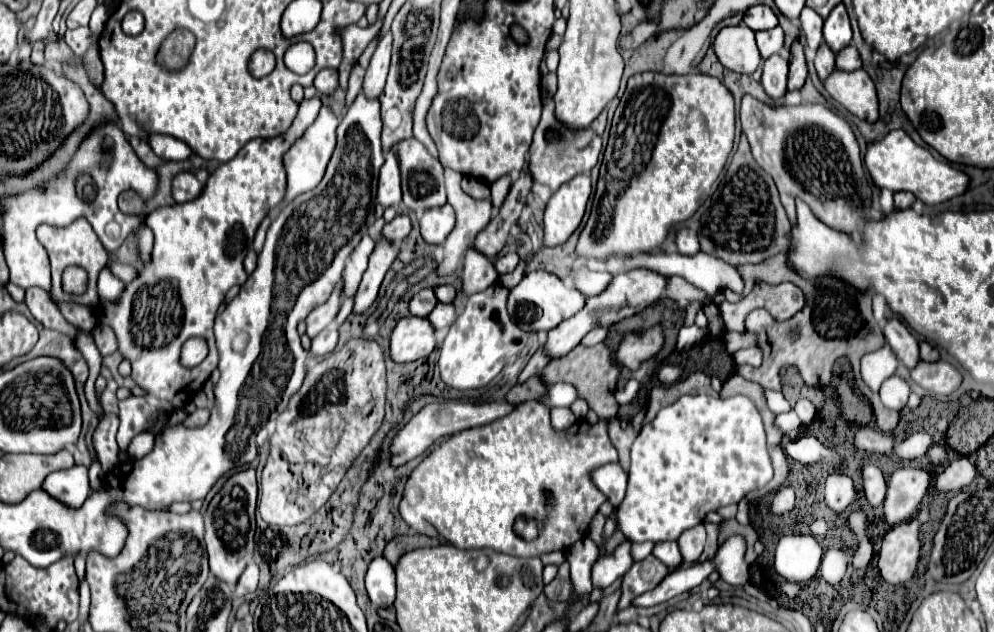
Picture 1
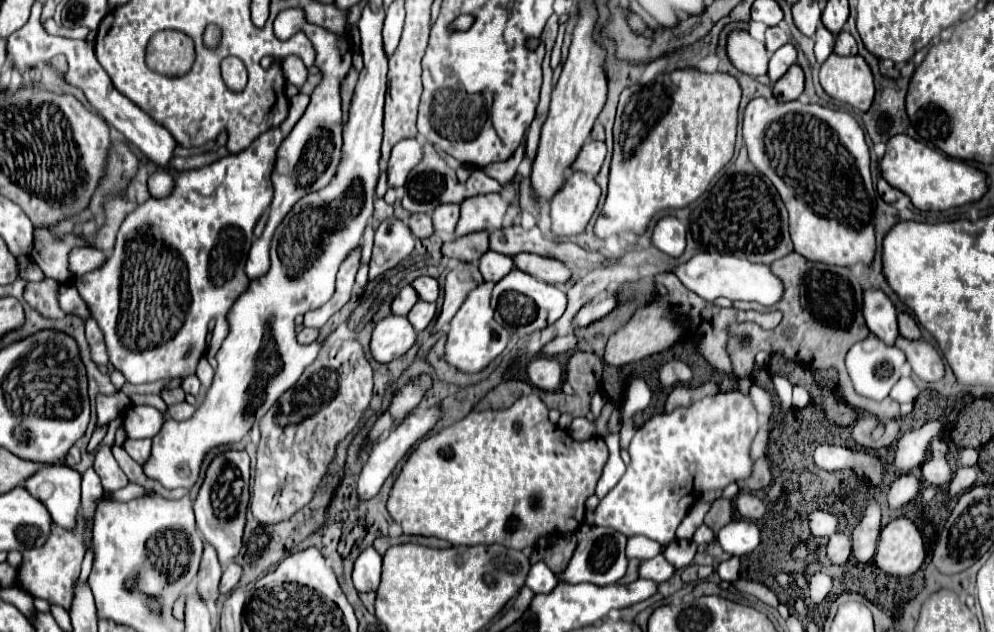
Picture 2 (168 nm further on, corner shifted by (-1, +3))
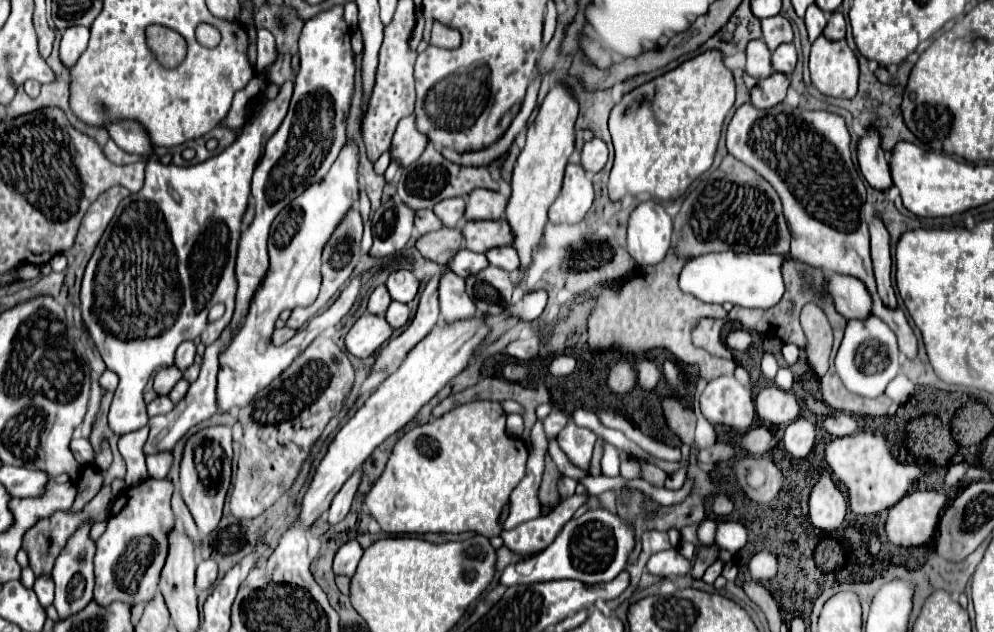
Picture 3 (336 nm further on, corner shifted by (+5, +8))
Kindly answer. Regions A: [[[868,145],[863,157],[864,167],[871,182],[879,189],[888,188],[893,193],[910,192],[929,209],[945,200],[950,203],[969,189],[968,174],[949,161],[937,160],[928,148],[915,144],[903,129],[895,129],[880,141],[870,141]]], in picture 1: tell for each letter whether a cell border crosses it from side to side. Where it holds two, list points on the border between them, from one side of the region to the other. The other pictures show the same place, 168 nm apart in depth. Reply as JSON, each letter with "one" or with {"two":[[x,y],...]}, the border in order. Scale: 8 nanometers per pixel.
{"A":"one"}

